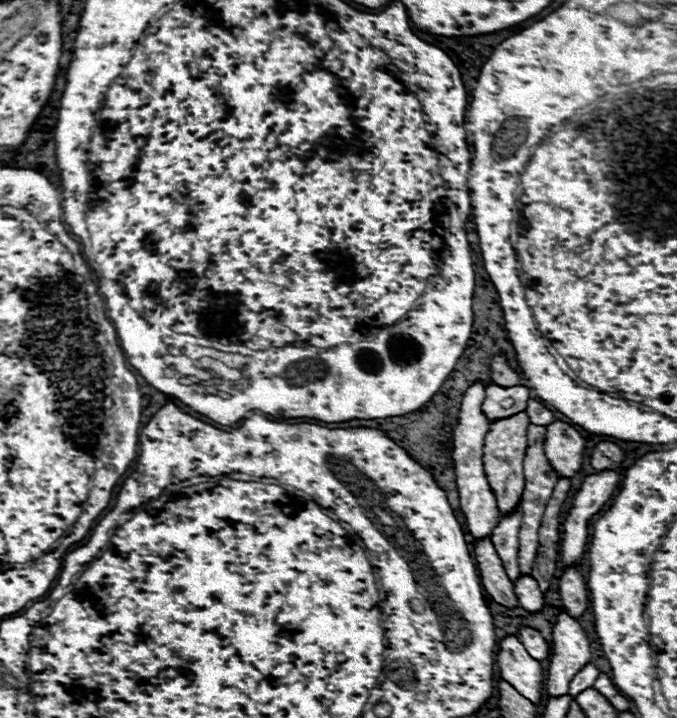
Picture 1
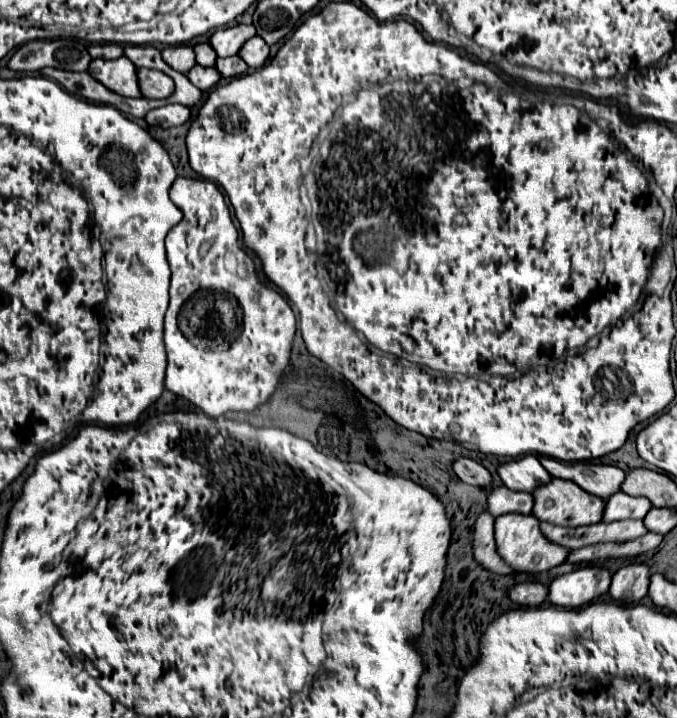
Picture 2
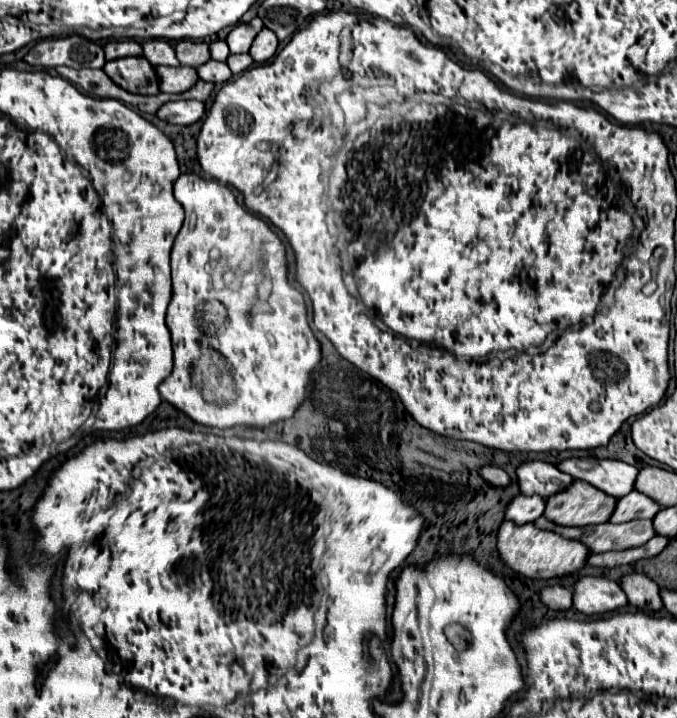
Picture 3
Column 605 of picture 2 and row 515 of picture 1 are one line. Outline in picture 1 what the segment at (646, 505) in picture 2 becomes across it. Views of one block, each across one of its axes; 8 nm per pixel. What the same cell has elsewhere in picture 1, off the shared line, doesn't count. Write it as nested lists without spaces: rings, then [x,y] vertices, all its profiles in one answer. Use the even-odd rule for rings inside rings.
[[[518,508],[514,514],[502,516],[496,530],[492,532],[492,544],[494,544],[496,554],[500,556],[502,566],[504,566],[504,570],[506,570],[506,574],[512,582],[516,582],[520,578],[518,556],[516,556],[520,520],[522,520],[522,514],[520,514],[520,508]]]

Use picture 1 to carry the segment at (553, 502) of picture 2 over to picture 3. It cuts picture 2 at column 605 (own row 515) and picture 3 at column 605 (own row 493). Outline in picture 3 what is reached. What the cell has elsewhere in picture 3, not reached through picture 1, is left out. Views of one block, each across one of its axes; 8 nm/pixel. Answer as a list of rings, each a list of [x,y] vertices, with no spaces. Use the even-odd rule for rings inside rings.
[[[574,480],[574,484],[570,484],[562,494],[546,500],[544,516],[562,526],[590,526],[608,522],[614,510],[614,496],[600,492],[592,484]]]

